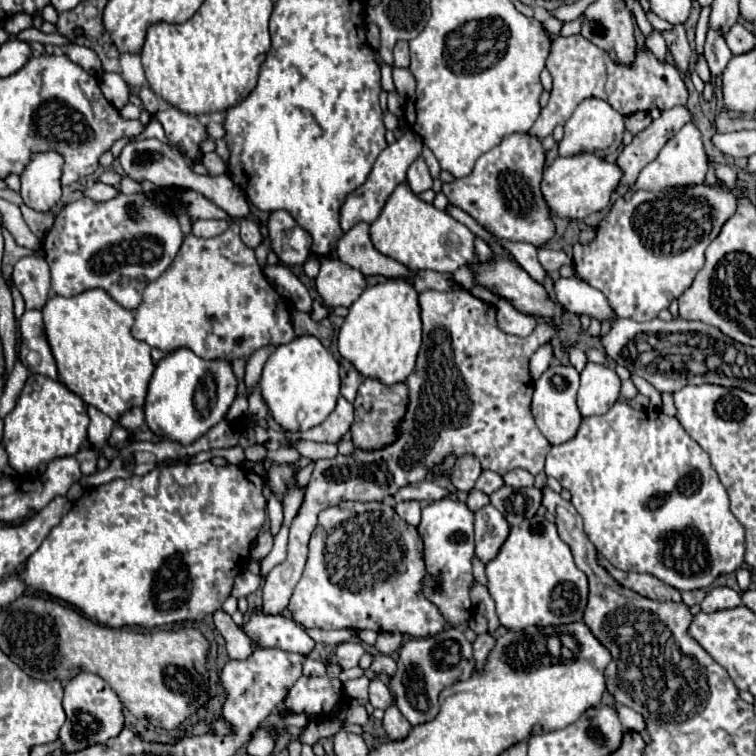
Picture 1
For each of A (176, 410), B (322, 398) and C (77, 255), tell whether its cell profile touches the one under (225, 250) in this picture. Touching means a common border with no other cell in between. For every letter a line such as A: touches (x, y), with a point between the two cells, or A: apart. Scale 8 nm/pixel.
A: touches (199, 355)
B: touches (285, 343)
C: touches (159, 276)

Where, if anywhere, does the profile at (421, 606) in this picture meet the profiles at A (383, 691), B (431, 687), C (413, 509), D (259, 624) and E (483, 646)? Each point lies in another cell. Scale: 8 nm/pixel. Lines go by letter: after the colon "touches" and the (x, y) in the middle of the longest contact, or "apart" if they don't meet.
A: apart
B: touches (430, 635)
C: touches (401, 517)
D: touches (298, 623)
E: apart

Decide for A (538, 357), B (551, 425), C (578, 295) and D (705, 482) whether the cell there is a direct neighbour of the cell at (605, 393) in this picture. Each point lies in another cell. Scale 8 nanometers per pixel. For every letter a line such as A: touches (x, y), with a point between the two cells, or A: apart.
A: apart
B: touches (576, 396)
C: apart
D: touches (602, 413)

